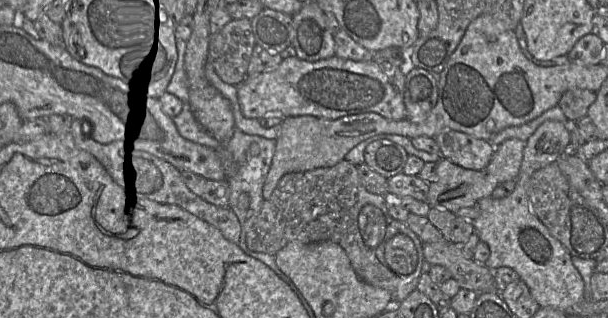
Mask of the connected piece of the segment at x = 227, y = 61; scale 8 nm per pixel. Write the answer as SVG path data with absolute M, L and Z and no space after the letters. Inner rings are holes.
M235 19L210 35L208 62L227 84L238 86L247 77L247 69L256 45L251 21Z

